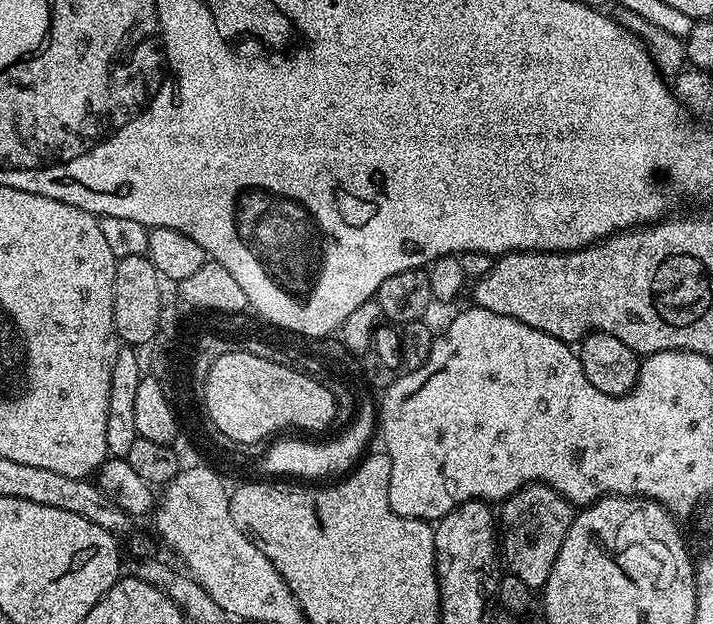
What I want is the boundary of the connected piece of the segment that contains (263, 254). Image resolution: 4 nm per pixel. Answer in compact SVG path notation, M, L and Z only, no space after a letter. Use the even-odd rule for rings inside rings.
M244 184L244 188L236 188L232 195L232 233L240 244L244 244L245 252L252 253L253 261L266 270L266 279L272 280L272 285L280 288L289 300L296 300L296 304L308 304L308 300L312 300L316 288L320 288L320 280L324 280L324 264L328 264L330 242L328 228L320 224L320 216L316 216L314 206L308 205L301 196L292 196L292 192L280 192L280 188Z

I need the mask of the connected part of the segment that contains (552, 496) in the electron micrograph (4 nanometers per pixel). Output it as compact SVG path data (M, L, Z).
M528 484L503 501L501 508L500 546L505 567L530 589L541 589L569 532L574 515L573 505L553 488L544 484Z

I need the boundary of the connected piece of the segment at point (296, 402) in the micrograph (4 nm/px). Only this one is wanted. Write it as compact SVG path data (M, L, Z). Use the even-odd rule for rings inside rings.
M242 351L224 353L210 366L205 380L205 411L213 419L214 425L224 429L226 438L232 438L238 445L259 445L267 436L275 437L277 434L283 434L286 426L291 423L315 429L330 427L328 420L329 416L332 416L332 398L328 392L320 388L320 385L306 380L299 372L299 367L288 367L266 361L258 358L257 354Z

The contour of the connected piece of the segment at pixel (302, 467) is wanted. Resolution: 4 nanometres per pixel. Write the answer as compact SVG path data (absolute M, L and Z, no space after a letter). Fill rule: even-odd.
M372 407L358 413L356 421L344 433L340 432L335 438L315 443L309 443L306 439L302 439L299 444L288 444L283 438L277 439L275 441L276 448L263 451L264 468L272 475L269 477L299 478L304 482L315 481L312 480L315 476L343 477L345 474L351 473L361 457L365 455L366 449L369 447L369 445L367 446L368 439L371 438L372 432L374 436L377 428L378 412L375 407Z

